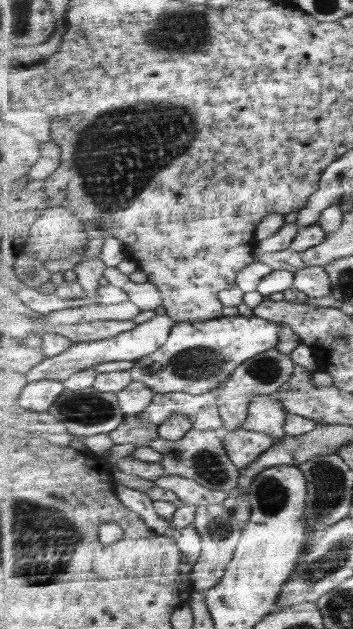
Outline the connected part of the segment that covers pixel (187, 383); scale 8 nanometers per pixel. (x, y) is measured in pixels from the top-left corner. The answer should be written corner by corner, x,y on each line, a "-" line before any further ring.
256,315
180,322
158,351
137,361
131,369
133,379
147,384
158,394
184,391
202,395
227,383
242,363
266,351
275,350
282,341
280,333
280,323

